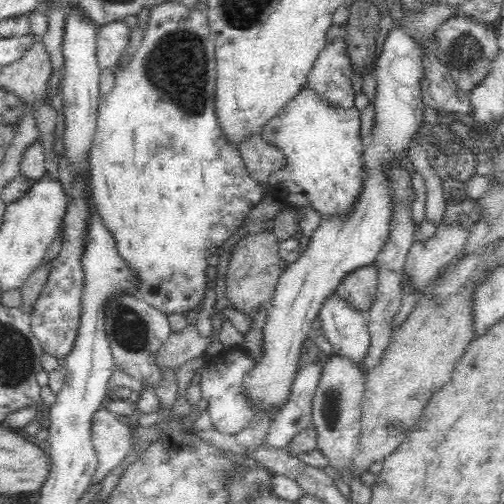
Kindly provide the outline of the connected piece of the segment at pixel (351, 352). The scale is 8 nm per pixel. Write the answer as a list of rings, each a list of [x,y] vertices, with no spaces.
[[[334,291],[320,307],[317,318],[322,320],[322,327],[324,335],[328,338],[328,341],[332,343],[332,355],[342,356],[343,358],[350,358],[355,364],[357,364],[364,376],[368,374],[368,370],[363,368],[364,358],[368,352],[371,336],[367,329],[367,315],[352,307],[350,303],[342,301],[342,297],[338,295],[337,291]]]

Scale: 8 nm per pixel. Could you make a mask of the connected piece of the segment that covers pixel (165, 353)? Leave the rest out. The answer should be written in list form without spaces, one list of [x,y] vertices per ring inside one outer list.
[[[187,325],[173,332],[158,348],[155,362],[161,371],[168,367],[178,370],[187,362],[203,357],[210,342],[210,337],[200,335],[196,325]]]

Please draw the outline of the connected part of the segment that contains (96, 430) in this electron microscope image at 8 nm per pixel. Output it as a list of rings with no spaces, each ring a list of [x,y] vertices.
[[[103,406],[92,415],[91,441],[93,442],[99,463],[92,476],[92,480],[90,480],[90,485],[92,483],[100,483],[114,467],[122,462],[124,457],[134,451],[132,447],[132,429],[122,423],[117,415]]]

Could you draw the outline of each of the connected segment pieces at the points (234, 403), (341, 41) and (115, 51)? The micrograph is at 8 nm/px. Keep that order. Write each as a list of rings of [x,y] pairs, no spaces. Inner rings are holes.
[[[223,348],[218,355],[205,361],[202,368],[199,386],[201,396],[208,400],[207,412],[214,429],[222,434],[236,434],[255,423],[256,409],[248,403],[246,393],[242,391],[244,376],[257,364],[258,358],[247,354],[244,348]]]
[[[346,37],[328,41],[318,53],[307,76],[306,84],[332,108],[355,107],[355,93],[351,82],[353,64],[346,46]]]
[[[122,19],[97,28],[96,58],[100,68],[110,69],[117,64],[128,44],[130,31]]]

